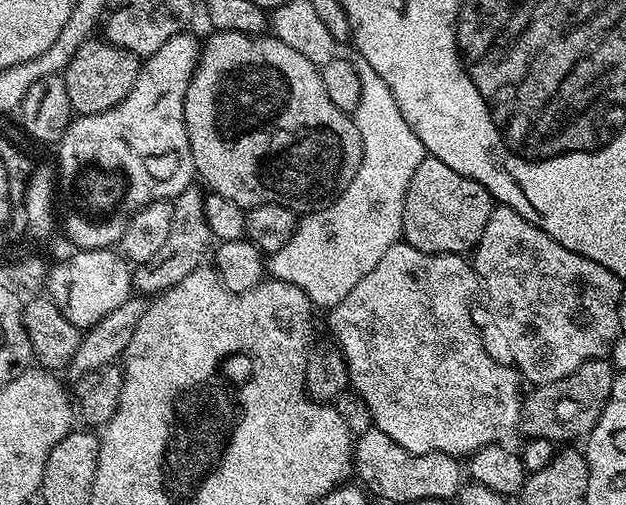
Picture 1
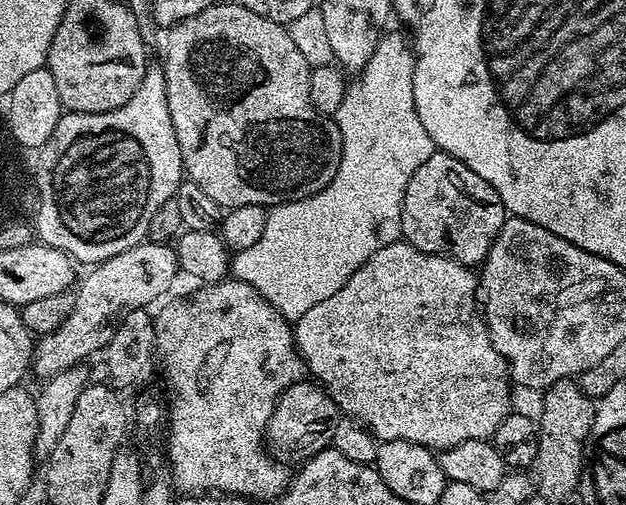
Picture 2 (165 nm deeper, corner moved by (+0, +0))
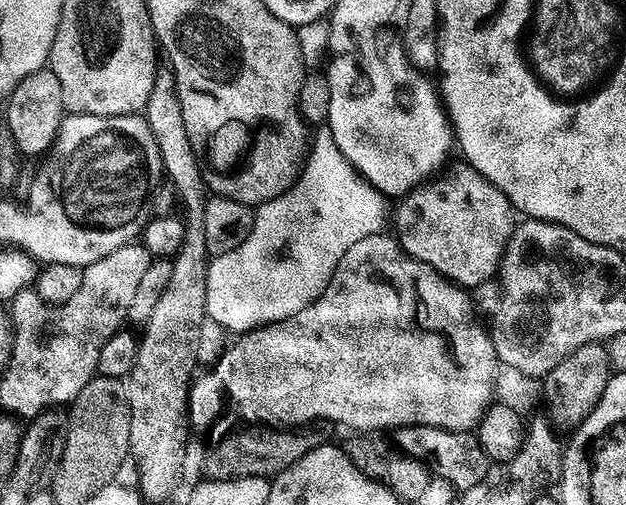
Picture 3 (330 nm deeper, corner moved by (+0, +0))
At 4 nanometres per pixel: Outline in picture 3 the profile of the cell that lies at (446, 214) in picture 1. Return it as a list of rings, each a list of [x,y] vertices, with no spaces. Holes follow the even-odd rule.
[[[463,166],[449,176],[435,179],[422,184],[415,191],[399,201],[396,208],[396,229],[394,235],[400,241],[407,256],[412,256],[418,262],[426,262],[438,274],[453,284],[459,284],[465,290],[473,290],[479,284],[495,277],[504,261],[504,251],[510,242],[518,223],[518,213],[512,207],[506,194],[498,190],[481,172],[471,166]]]

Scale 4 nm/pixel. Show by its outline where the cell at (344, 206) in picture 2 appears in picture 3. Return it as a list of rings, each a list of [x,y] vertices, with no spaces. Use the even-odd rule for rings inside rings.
[[[327,139],[324,140],[318,141],[317,144],[315,141],[309,147],[304,166],[300,169],[300,177],[296,179],[296,183],[292,187],[287,188],[278,198],[268,200],[255,209],[252,217],[252,229],[248,237],[242,242],[242,246],[230,250],[230,254],[211,257],[208,266],[208,277],[206,278],[205,300],[207,319],[211,323],[213,320],[218,327],[225,328],[228,332],[236,332],[232,334],[243,334],[245,332],[253,332],[253,330],[260,328],[264,324],[273,324],[274,322],[285,320],[294,314],[298,314],[298,310],[302,310],[310,302],[314,302],[326,290],[326,286],[330,282],[330,278],[334,274],[338,262],[342,262],[342,254],[346,254],[346,250],[350,250],[350,246],[354,246],[354,242],[358,242],[362,238],[370,238],[370,234],[374,234],[375,232],[385,231],[384,204],[386,204],[386,197],[373,184],[369,184],[357,172],[356,167],[335,146],[330,146],[329,141]]]

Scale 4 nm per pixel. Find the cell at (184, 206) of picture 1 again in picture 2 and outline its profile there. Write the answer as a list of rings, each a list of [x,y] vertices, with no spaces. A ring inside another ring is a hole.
[[[141,242],[122,254],[114,254],[114,258],[106,258],[89,272],[92,273],[84,281],[81,279],[75,289],[70,318],[58,331],[35,341],[31,367],[41,378],[83,365],[87,356],[95,352],[97,355],[114,338],[114,330],[118,330],[126,314],[152,306],[178,277],[176,249],[171,243]]]

